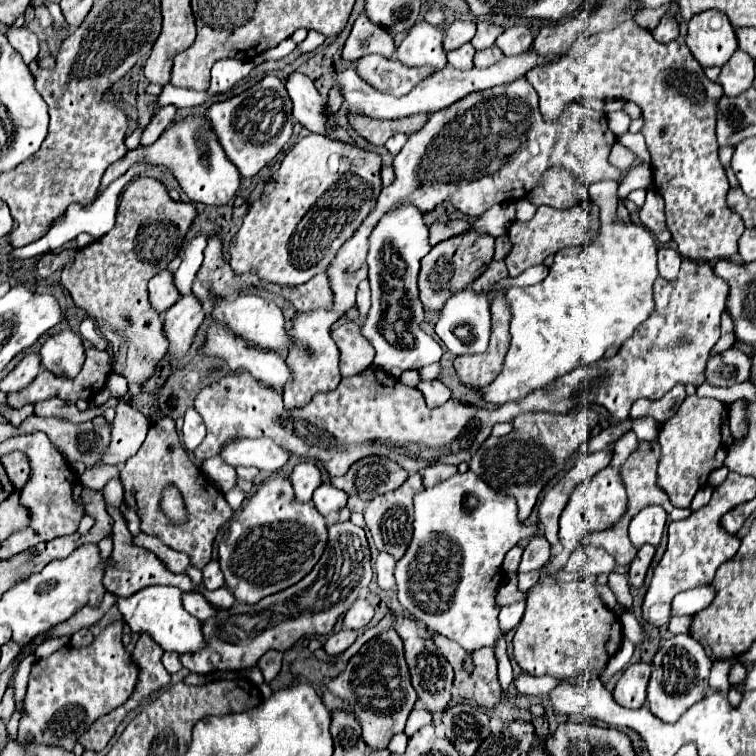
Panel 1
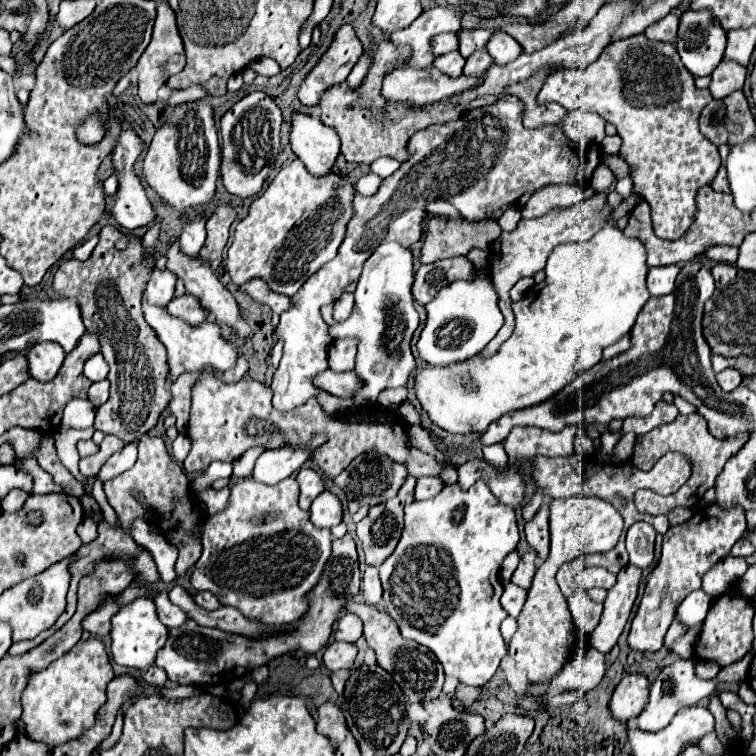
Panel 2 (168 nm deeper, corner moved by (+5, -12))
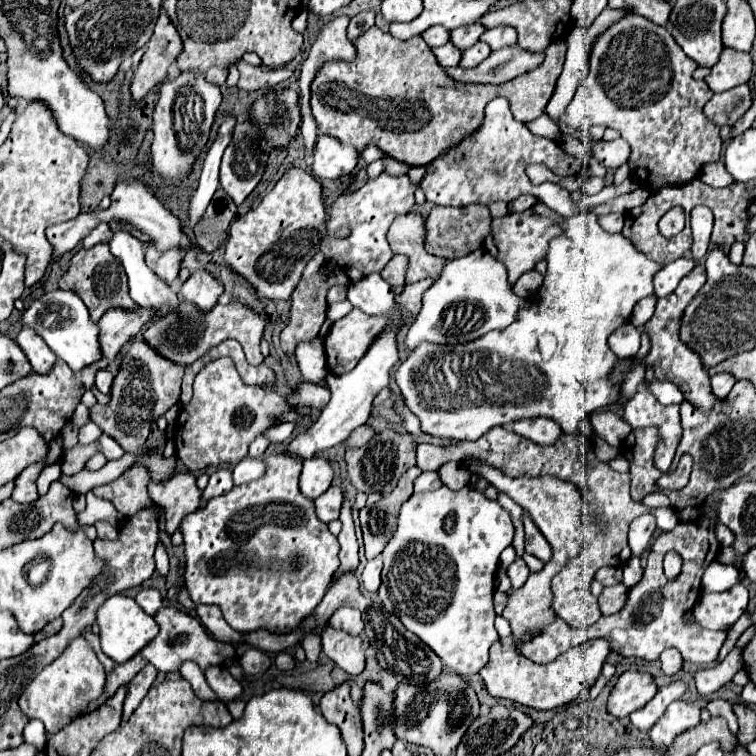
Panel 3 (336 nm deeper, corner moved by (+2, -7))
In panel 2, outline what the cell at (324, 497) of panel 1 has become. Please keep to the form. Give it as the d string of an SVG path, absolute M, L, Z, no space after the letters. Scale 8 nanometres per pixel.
M324 490L312 502L310 514L312 514L312 524L316 528L334 528L342 522L342 504L332 492Z

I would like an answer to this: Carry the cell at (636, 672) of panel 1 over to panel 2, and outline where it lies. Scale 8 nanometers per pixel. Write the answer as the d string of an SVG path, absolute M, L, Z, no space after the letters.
M630 674L620 680L610 700L610 714L618 722L636 718L648 700L648 678L642 674Z

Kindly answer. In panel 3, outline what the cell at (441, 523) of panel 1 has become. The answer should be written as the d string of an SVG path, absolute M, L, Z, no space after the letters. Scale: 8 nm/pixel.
M443 485L437 491L413 493L401 505L397 531L381 553L383 573L377 595L381 595L379 599L385 611L397 615L409 631L413 631L427 647L431 647L433 653L437 653L445 667L463 677L479 673L479 669L487 663L491 643L499 639L493 627L493 581L499 567L499 555L505 547L511 545L511 539L511 517L497 501L483 499L483 493L471 485L459 491L451 491Z

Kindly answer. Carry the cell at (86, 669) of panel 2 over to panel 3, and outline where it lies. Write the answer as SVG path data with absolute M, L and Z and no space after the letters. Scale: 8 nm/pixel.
M77 637L63 653L59 659L55 659L51 665L45 667L43 673L39 673L31 687L19 697L19 707L29 719L39 719L45 725L45 731L53 735L71 719L83 711L91 701L95 701L105 687L105 669L99 663L93 647L83 639Z

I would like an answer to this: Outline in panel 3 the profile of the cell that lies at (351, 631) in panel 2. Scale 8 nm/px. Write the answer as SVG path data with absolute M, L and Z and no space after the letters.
M339 607L333 617L329 619L329 625L333 629L339 629L339 631L345 631L349 635L359 635L363 631L363 619L361 619L361 613L355 611L353 607Z

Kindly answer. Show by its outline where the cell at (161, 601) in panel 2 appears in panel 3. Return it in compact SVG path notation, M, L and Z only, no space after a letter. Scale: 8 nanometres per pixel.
M151 587L141 589L133 599L135 599L135 603L139 603L139 607L141 607L145 613L149 613L149 615L155 615L155 611L163 605L161 593L159 593L157 589L151 589Z

